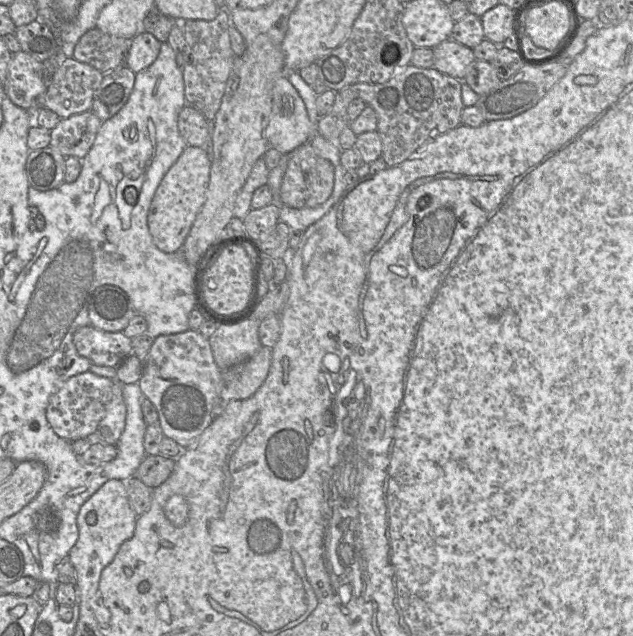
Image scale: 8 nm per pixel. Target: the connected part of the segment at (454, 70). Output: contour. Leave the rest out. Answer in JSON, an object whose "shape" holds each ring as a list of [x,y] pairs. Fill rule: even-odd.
{"shape":[[[447,39],[432,48],[436,70],[462,80],[467,68],[475,61],[473,50],[452,39]]]}

